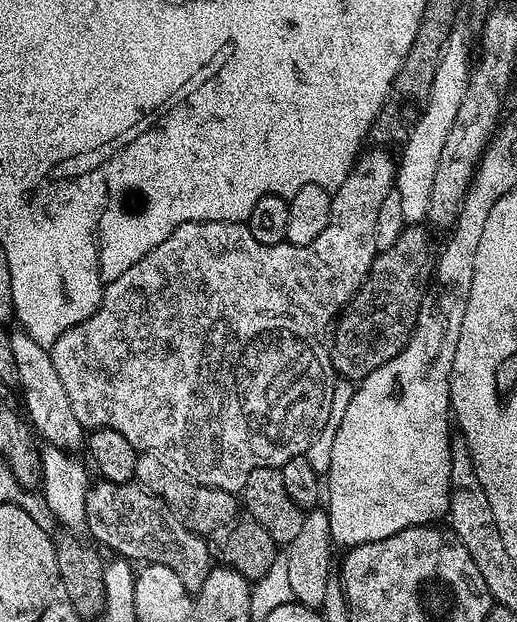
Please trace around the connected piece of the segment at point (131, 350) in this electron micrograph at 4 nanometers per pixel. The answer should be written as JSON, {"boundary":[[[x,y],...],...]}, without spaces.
{"boundary":[[[371,147],[356,160],[345,183],[334,190],[329,223],[325,231],[313,239],[313,243],[266,245],[257,243],[246,224],[237,221],[190,221],[177,227],[173,235],[169,235],[165,243],[153,247],[149,255],[137,259],[129,271],[117,275],[113,283],[105,286],[97,311],[89,315],[89,319],[70,325],[49,350],[53,367],[57,367],[57,375],[61,375],[65,395],[69,395],[69,403],[73,403],[73,415],[77,415],[84,430],[121,431],[121,435],[125,435],[125,439],[129,439],[137,451],[159,454],[190,481],[233,494],[242,491],[254,469],[281,467],[289,459],[304,456],[310,445],[322,434],[319,432],[326,427],[327,421],[332,420],[331,400],[337,374],[331,366],[329,330],[347,308],[348,301],[354,297],[375,262],[377,214],[381,211],[381,203],[385,203],[385,199],[395,189],[396,180],[396,158],[391,158],[387,153],[390,152],[386,148]]]}

